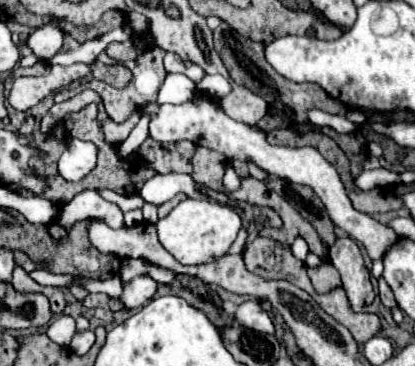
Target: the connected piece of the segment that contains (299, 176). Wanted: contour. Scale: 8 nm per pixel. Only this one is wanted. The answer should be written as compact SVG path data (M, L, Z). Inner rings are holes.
M197 94L193 100L183 102L183 104L149 102L141 108L141 112L153 116L149 122L149 136L159 140L159 142L191 140L195 144L201 144L201 146L207 146L211 150L225 154L229 160L243 160L245 162L247 158L251 158L259 168L263 168L271 176L279 176L279 178L291 180L295 184L303 184L303 186L313 188L315 194L323 200L327 214L333 220L333 224L343 228L357 242L361 242L373 260L381 260L385 250L389 250L389 246L393 246L393 242L397 242L397 234L389 226L379 224L371 216L357 212L353 208L351 200L345 194L345 188L343 188L343 182L341 182L337 170L313 146L299 146L299 148L273 146L267 142L263 130L251 128L249 124L243 124L243 122L229 118L225 114L225 110L221 108L219 100L211 100L203 94Z

